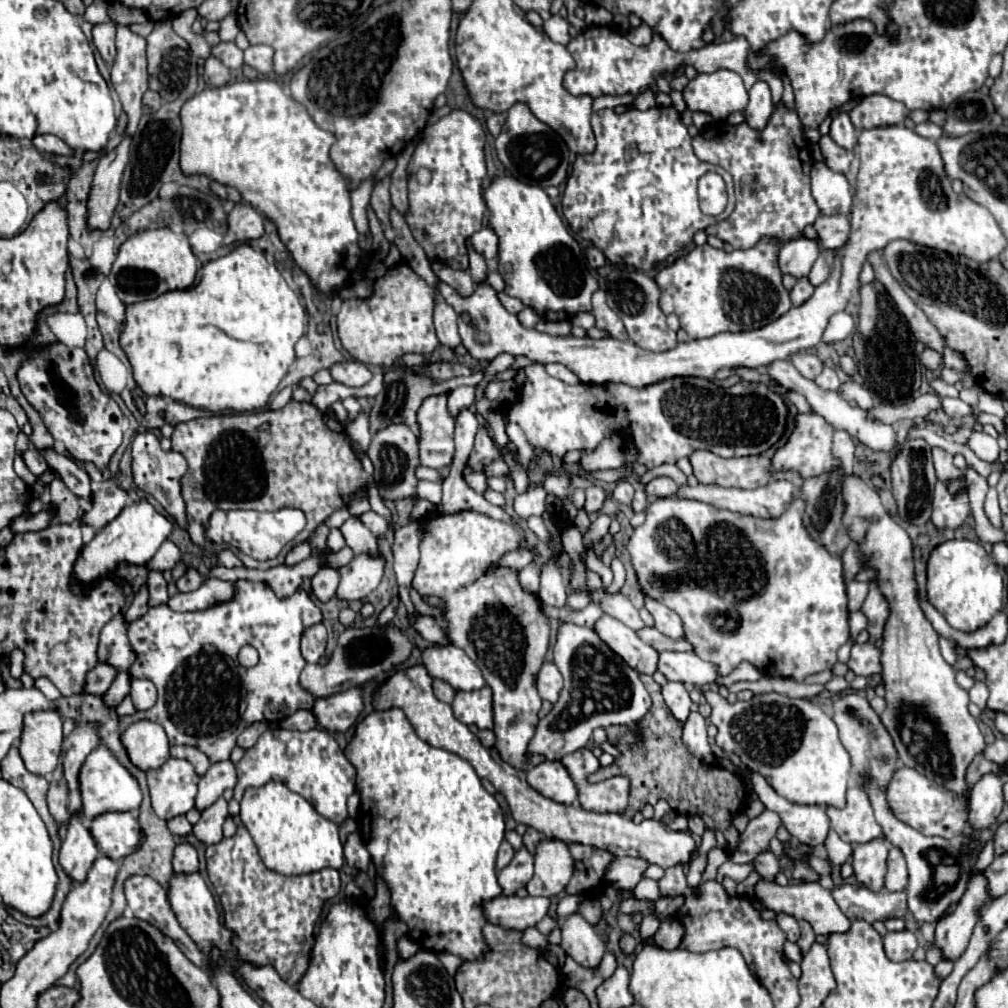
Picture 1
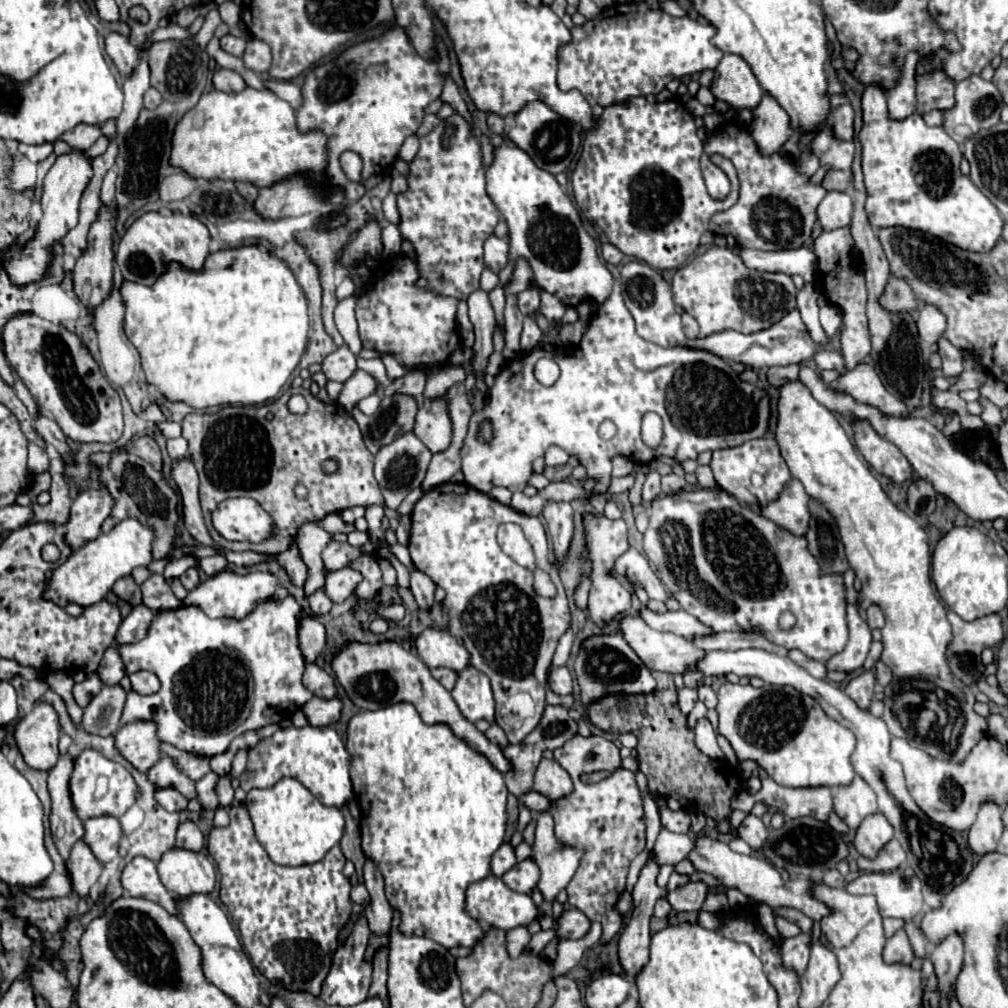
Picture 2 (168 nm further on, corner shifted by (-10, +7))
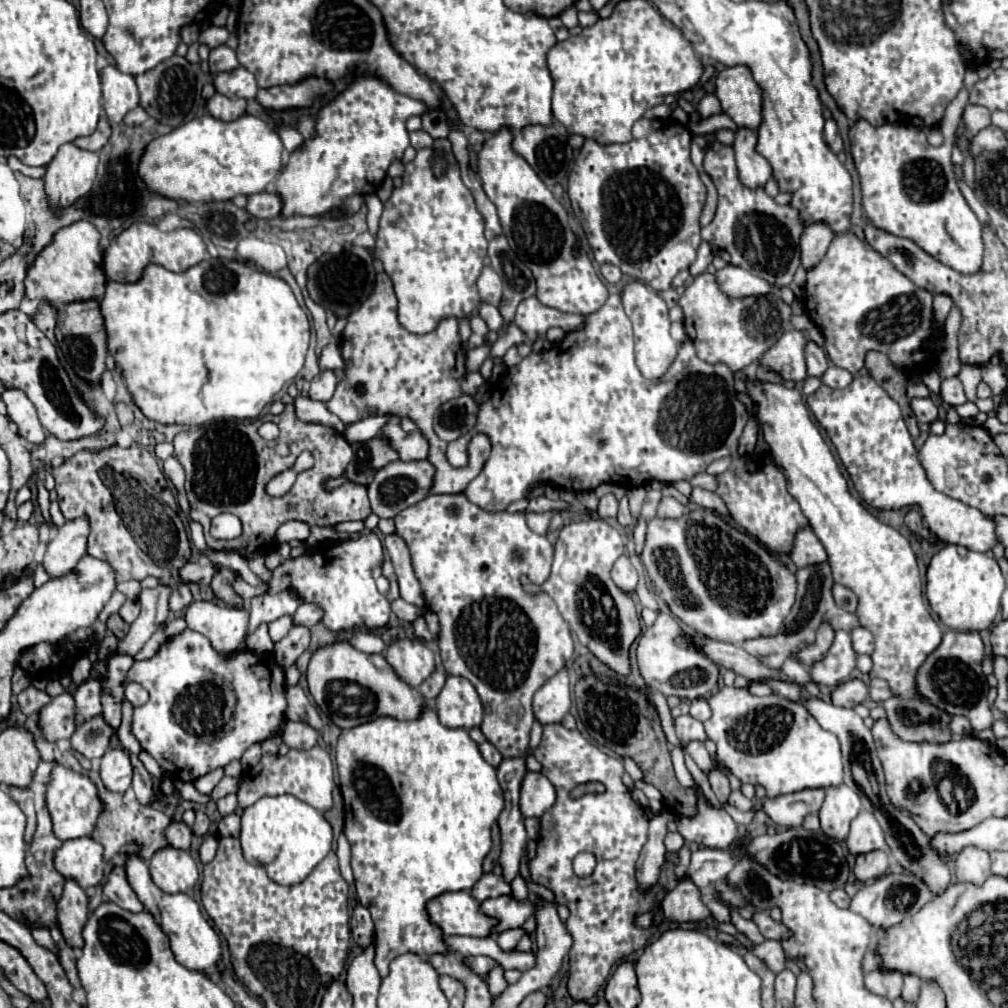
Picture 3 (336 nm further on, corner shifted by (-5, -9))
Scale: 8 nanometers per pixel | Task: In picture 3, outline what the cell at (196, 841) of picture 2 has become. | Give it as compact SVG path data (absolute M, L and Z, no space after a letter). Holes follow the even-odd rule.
M172 822L166 828L166 840L172 848L178 850L190 850L190 842L192 842L192 830L184 824L184 822Z

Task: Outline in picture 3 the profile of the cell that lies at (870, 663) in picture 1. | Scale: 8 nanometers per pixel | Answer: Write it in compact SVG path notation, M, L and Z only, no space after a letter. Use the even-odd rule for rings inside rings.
M838 630L828 656L822 662L814 664L814 668L810 672L812 680L816 684L824 684L824 686L838 686L838 684L850 680L850 674L856 668L856 656L858 654L852 648L850 632Z

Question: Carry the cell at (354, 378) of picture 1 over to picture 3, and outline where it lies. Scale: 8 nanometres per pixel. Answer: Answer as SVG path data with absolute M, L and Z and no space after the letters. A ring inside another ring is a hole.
M322 370L312 382L310 382L310 390L308 396L312 400L320 400L320 402L328 402L330 396L334 396L334 388L338 386L338 376L334 374L334 370Z

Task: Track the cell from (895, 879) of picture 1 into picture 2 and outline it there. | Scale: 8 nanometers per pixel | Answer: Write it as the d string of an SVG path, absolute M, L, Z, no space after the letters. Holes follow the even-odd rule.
M895 838L887 842L875 858L865 858L865 856L857 858L859 870L865 870L865 872L891 872L899 868L903 862L905 862L905 852Z

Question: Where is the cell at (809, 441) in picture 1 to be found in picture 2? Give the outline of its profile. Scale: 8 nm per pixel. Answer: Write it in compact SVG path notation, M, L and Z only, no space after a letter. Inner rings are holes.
M787 380L779 388L775 440L781 448L781 456L791 470L791 476L797 478L805 486L807 494L833 516L841 534L841 542L845 546L847 562L863 584L859 592L861 604L865 608L875 604L885 614L885 626L881 630L881 662L885 662L893 670L893 682L885 686L883 692L883 720L887 722L889 732L893 736L905 738L917 748L923 748L931 756L963 760L963 756L967 756L967 752L979 742L979 736L987 736L987 718L979 716L973 710L973 692L969 688L963 688L963 684L959 684L959 680L955 680L955 676L951 676L951 670L947 668L945 650L953 634L951 624L947 622L947 610L939 602L931 580L931 550L925 530L887 498L869 466L859 460L855 446L837 422L835 414L819 404L811 396L809 388L799 380Z

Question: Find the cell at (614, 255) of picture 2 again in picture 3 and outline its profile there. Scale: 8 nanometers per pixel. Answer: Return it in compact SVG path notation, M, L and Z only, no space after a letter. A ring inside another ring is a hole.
M602 264L602 266L600 266L600 272L602 272L602 276L604 276L608 282L612 282L612 284L620 282L620 278L622 278L620 268L614 266L614 264Z

